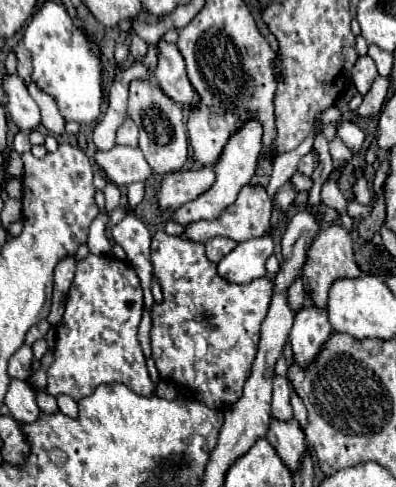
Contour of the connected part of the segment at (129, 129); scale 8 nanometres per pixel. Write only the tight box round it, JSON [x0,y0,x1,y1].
[117,118,139,146]

